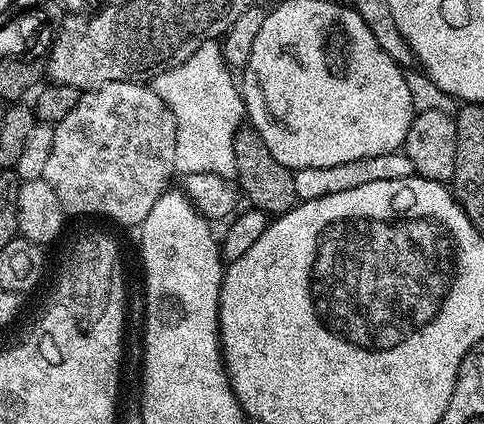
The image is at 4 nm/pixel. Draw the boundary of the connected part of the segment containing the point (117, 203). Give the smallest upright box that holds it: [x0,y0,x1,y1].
[44,82,177,227]

